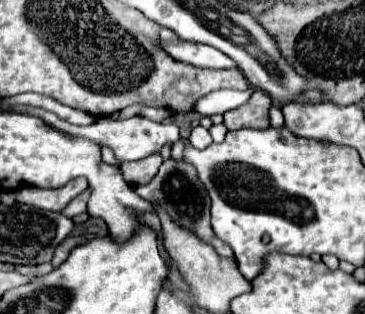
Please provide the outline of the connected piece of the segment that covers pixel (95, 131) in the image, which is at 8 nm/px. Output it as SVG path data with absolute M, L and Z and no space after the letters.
M29 107L27 113L33 113L33 115L39 115L43 121L47 121L49 125L57 127L59 131L65 131L69 135L79 135L79 137L85 137L90 139L98 146L111 147L115 157L123 163L123 161L137 161L137 159L143 159L143 157L149 157L153 153L161 153L161 149L165 145L173 145L177 141L181 141L181 133L179 133L179 127L171 121L163 121L163 123L155 123L151 119L145 119L145 117L131 117L131 119L125 120L111 120L109 118L99 118L95 123L87 126L71 125L63 119L59 119L55 113L51 111L45 111L45 109L37 109L37 107Z

